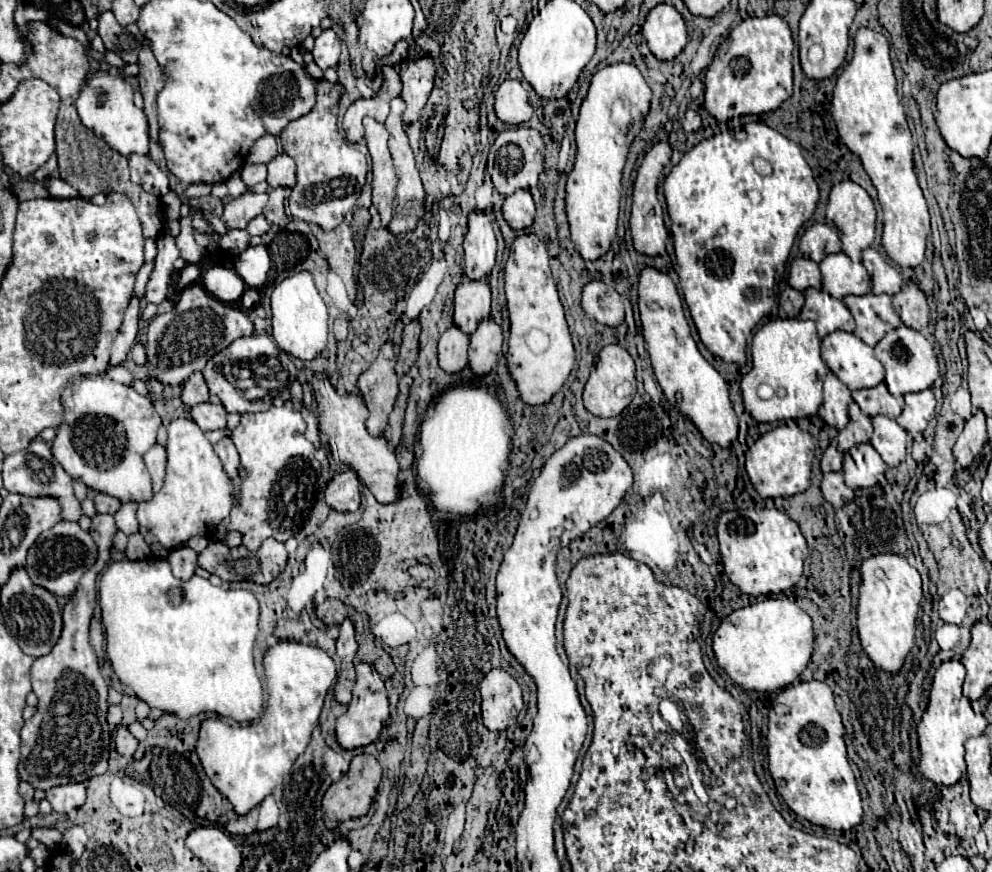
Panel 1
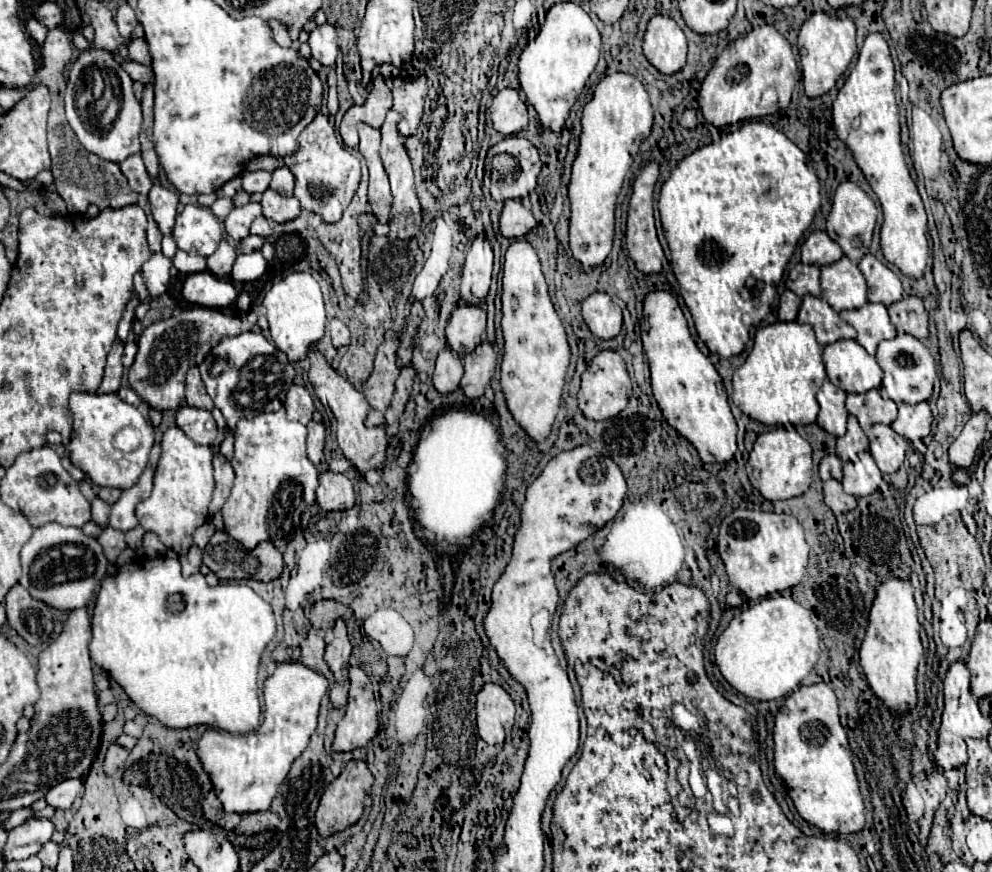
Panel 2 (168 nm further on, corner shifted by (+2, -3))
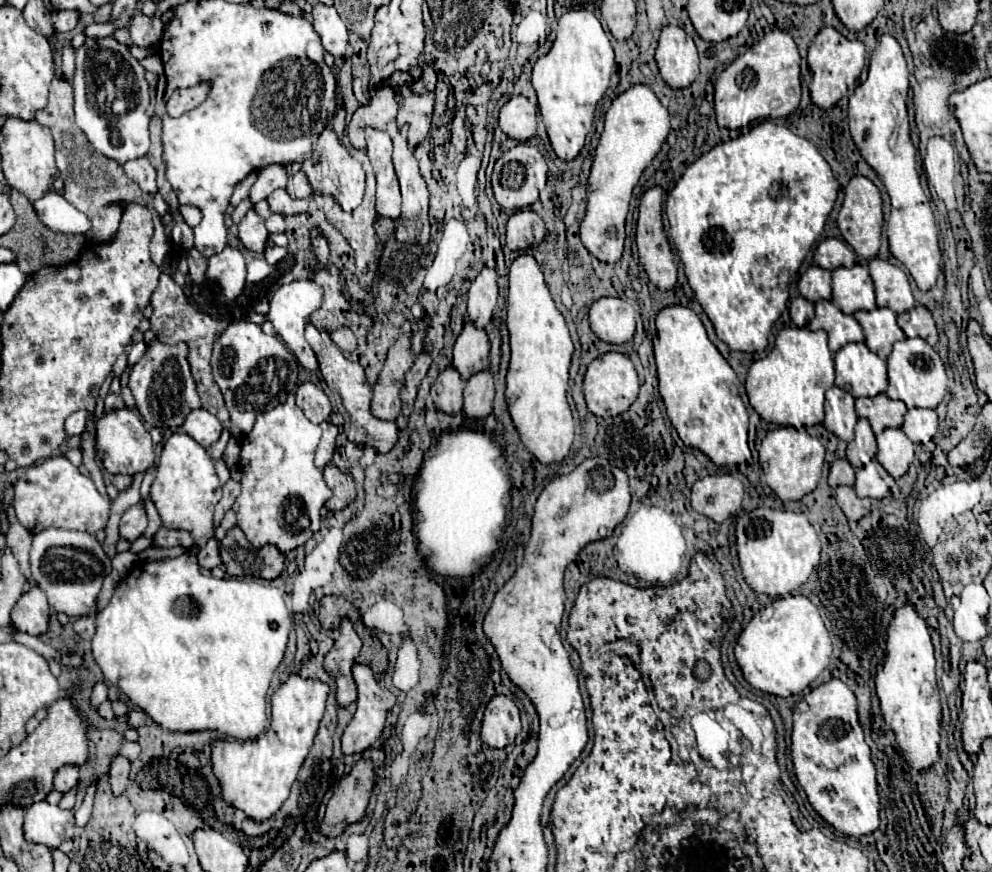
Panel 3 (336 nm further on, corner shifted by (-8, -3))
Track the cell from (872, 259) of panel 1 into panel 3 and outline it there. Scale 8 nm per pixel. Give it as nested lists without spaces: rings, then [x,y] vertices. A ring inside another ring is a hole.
[[[872,258],[868,264],[868,270],[874,280],[878,306],[886,306],[896,314],[902,314],[916,306],[908,276],[898,266],[882,258]]]

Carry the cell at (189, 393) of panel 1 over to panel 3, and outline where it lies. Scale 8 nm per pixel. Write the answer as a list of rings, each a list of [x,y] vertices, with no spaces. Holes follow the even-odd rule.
[[[166,274],[160,276],[160,284],[158,288],[154,290],[152,298],[150,298],[150,304],[154,308],[154,314],[150,316],[150,324],[152,324],[152,332],[158,336],[158,340],[162,342],[188,342],[190,346],[190,356],[188,356],[188,362],[190,362],[190,368],[192,368],[192,376],[196,380],[196,386],[198,386],[198,396],[202,400],[202,408],[208,410],[210,414],[214,414],[220,422],[228,422],[228,410],[224,406],[224,400],[222,400],[222,392],[220,388],[216,386],[214,378],[212,378],[212,368],[210,368],[210,356],[212,356],[212,344],[216,340],[216,334],[218,334],[218,326],[216,326],[216,320],[212,320],[208,314],[202,314],[198,312],[184,296],[184,290]]]

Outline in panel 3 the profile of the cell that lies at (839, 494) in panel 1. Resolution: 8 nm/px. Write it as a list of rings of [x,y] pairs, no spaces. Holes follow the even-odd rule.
[[[838,486],[836,488],[836,502],[838,502],[838,506],[842,508],[842,512],[846,514],[848,520],[858,522],[864,514],[868,514],[872,500],[856,496],[852,486]]]

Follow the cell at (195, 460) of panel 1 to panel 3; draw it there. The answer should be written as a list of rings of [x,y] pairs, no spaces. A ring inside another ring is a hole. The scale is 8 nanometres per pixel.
[[[174,432],[160,454],[158,474],[150,490],[150,500],[154,502],[162,524],[172,530],[186,530],[192,534],[194,544],[202,548],[212,538],[212,516],[214,506],[222,498],[222,482],[216,474],[214,460],[208,450],[202,448],[186,432]]]

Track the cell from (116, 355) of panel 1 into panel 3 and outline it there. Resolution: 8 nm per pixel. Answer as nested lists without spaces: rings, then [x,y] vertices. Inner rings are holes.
[[[116,376],[110,384],[110,392],[106,396],[106,410],[112,410],[112,406],[124,406],[124,400],[120,396],[120,376]]]

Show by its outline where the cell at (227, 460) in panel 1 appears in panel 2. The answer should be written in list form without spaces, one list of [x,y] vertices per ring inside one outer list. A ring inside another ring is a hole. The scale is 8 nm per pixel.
[[[214,456],[214,480],[216,480],[216,488],[214,488],[214,498],[210,502],[212,516],[222,508],[222,504],[230,496],[230,488],[234,484],[234,470],[224,456]]]

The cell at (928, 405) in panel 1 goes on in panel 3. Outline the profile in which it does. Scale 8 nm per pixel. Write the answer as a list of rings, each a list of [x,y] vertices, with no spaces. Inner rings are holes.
[[[910,408],[904,416],[902,430],[914,444],[922,444],[930,452],[933,452],[936,448],[933,438],[934,434],[938,432],[938,414],[936,414],[936,410]]]

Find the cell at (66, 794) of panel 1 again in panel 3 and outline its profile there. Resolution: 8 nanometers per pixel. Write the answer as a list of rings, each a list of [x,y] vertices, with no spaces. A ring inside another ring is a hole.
[[[68,766],[68,770],[60,770],[60,774],[56,774],[56,782],[54,782],[54,788],[62,794],[70,792],[72,788],[76,788],[80,782],[80,772],[78,768],[74,766]]]

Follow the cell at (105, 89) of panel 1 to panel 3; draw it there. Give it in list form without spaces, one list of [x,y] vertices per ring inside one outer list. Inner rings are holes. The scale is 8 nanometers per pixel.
[[[112,36],[100,40],[86,40],[84,46],[76,50],[76,74],[74,86],[74,112],[78,128],[88,136],[96,152],[106,158],[126,164],[148,152],[150,132],[148,132],[148,84],[144,78],[144,68],[128,52],[128,48],[116,42]],[[120,80],[120,84],[116,84]],[[130,110],[130,112],[114,112]]]

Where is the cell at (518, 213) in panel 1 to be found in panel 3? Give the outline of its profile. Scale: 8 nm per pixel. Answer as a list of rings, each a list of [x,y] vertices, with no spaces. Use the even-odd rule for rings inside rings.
[[[518,210],[508,218],[508,226],[506,226],[506,244],[512,250],[524,250],[530,248],[532,244],[538,244],[544,240],[546,228],[542,218],[530,210]]]

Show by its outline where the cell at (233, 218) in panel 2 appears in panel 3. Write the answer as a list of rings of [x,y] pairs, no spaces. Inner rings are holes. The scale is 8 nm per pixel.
[[[250,210],[238,224],[238,238],[248,250],[264,252],[264,242],[268,238],[264,218],[260,214],[256,214],[254,210]]]

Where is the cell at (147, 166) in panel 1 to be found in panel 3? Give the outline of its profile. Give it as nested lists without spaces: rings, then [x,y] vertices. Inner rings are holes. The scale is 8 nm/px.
[[[142,156],[142,158],[136,158],[136,160],[130,160],[124,164],[124,172],[130,180],[134,180],[144,192],[148,194],[156,194],[158,188],[156,188],[156,170],[154,166],[150,164],[148,156]]]

